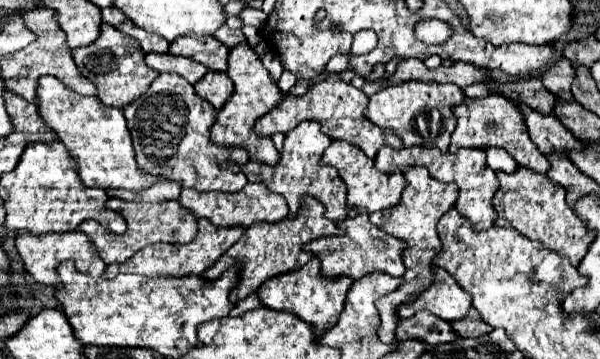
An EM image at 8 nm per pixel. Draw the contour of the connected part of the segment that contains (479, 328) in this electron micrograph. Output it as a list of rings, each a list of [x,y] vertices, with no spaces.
[[[471,307],[469,313],[465,315],[465,319],[457,319],[457,323],[451,323],[453,331],[457,331],[459,337],[481,337],[481,335],[487,335],[487,331],[491,329],[485,321],[481,321],[481,317],[477,315],[477,311]]]

